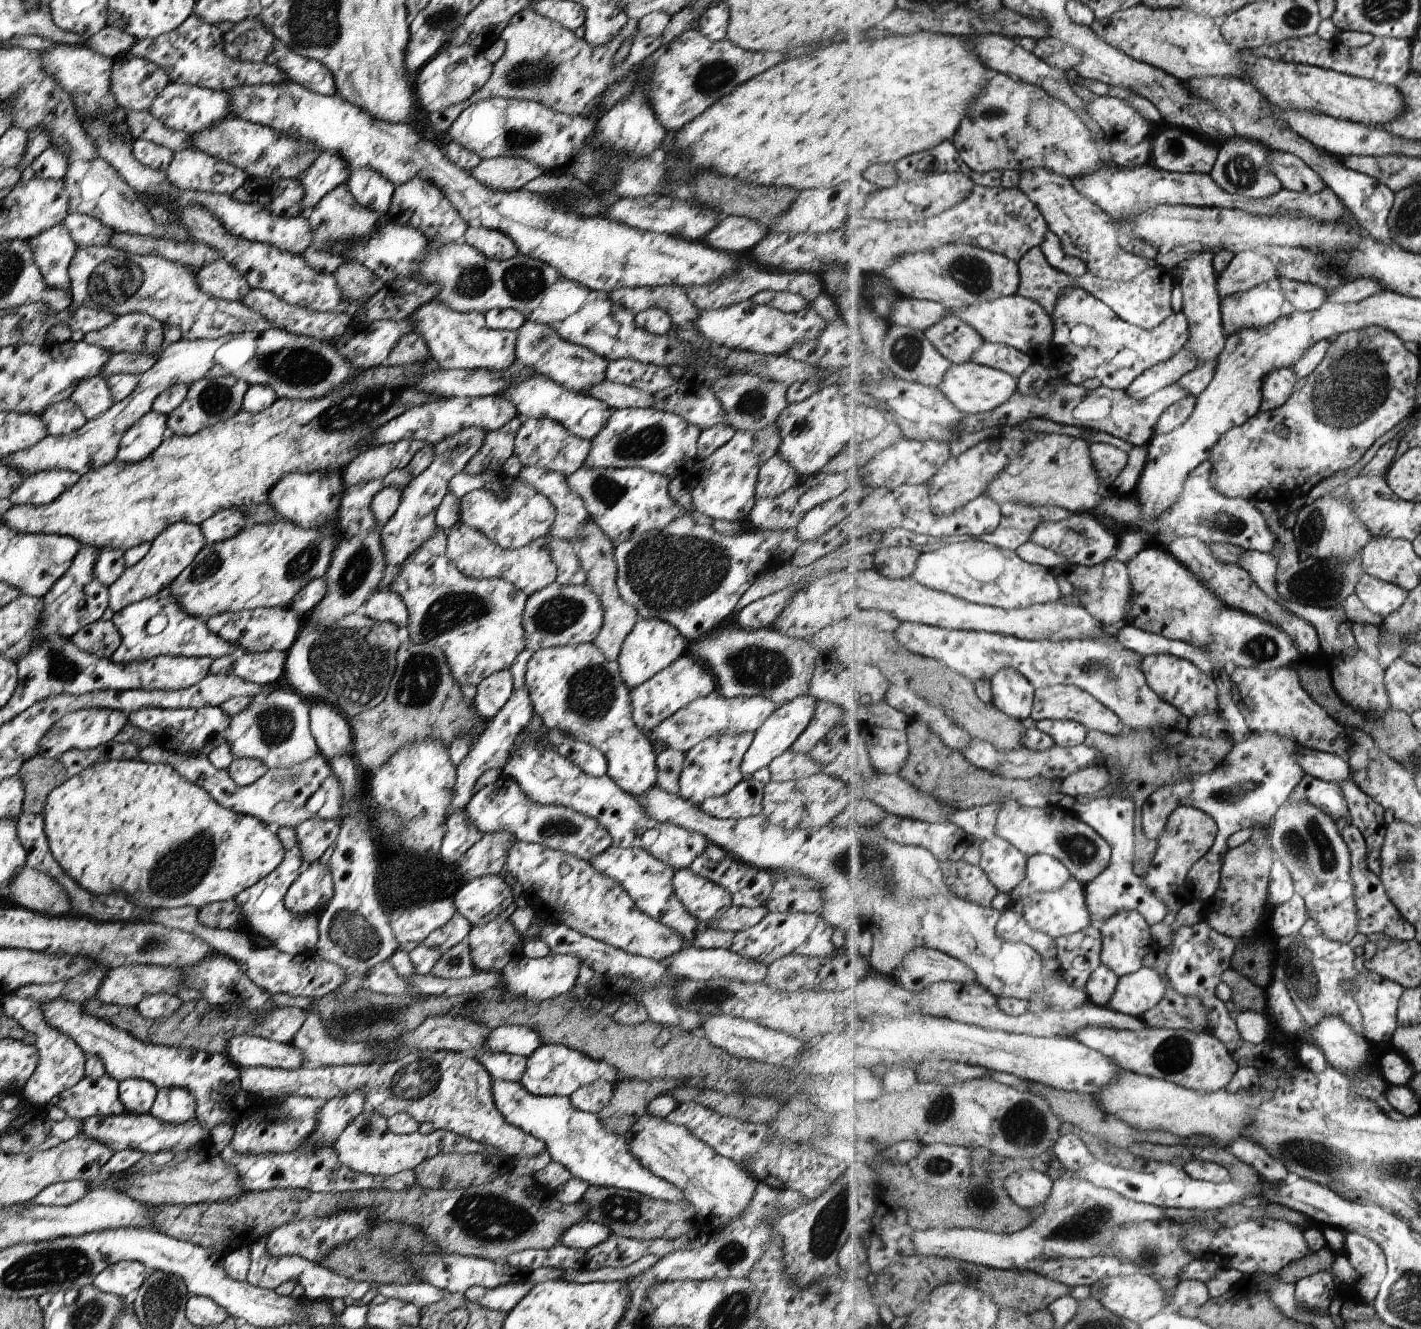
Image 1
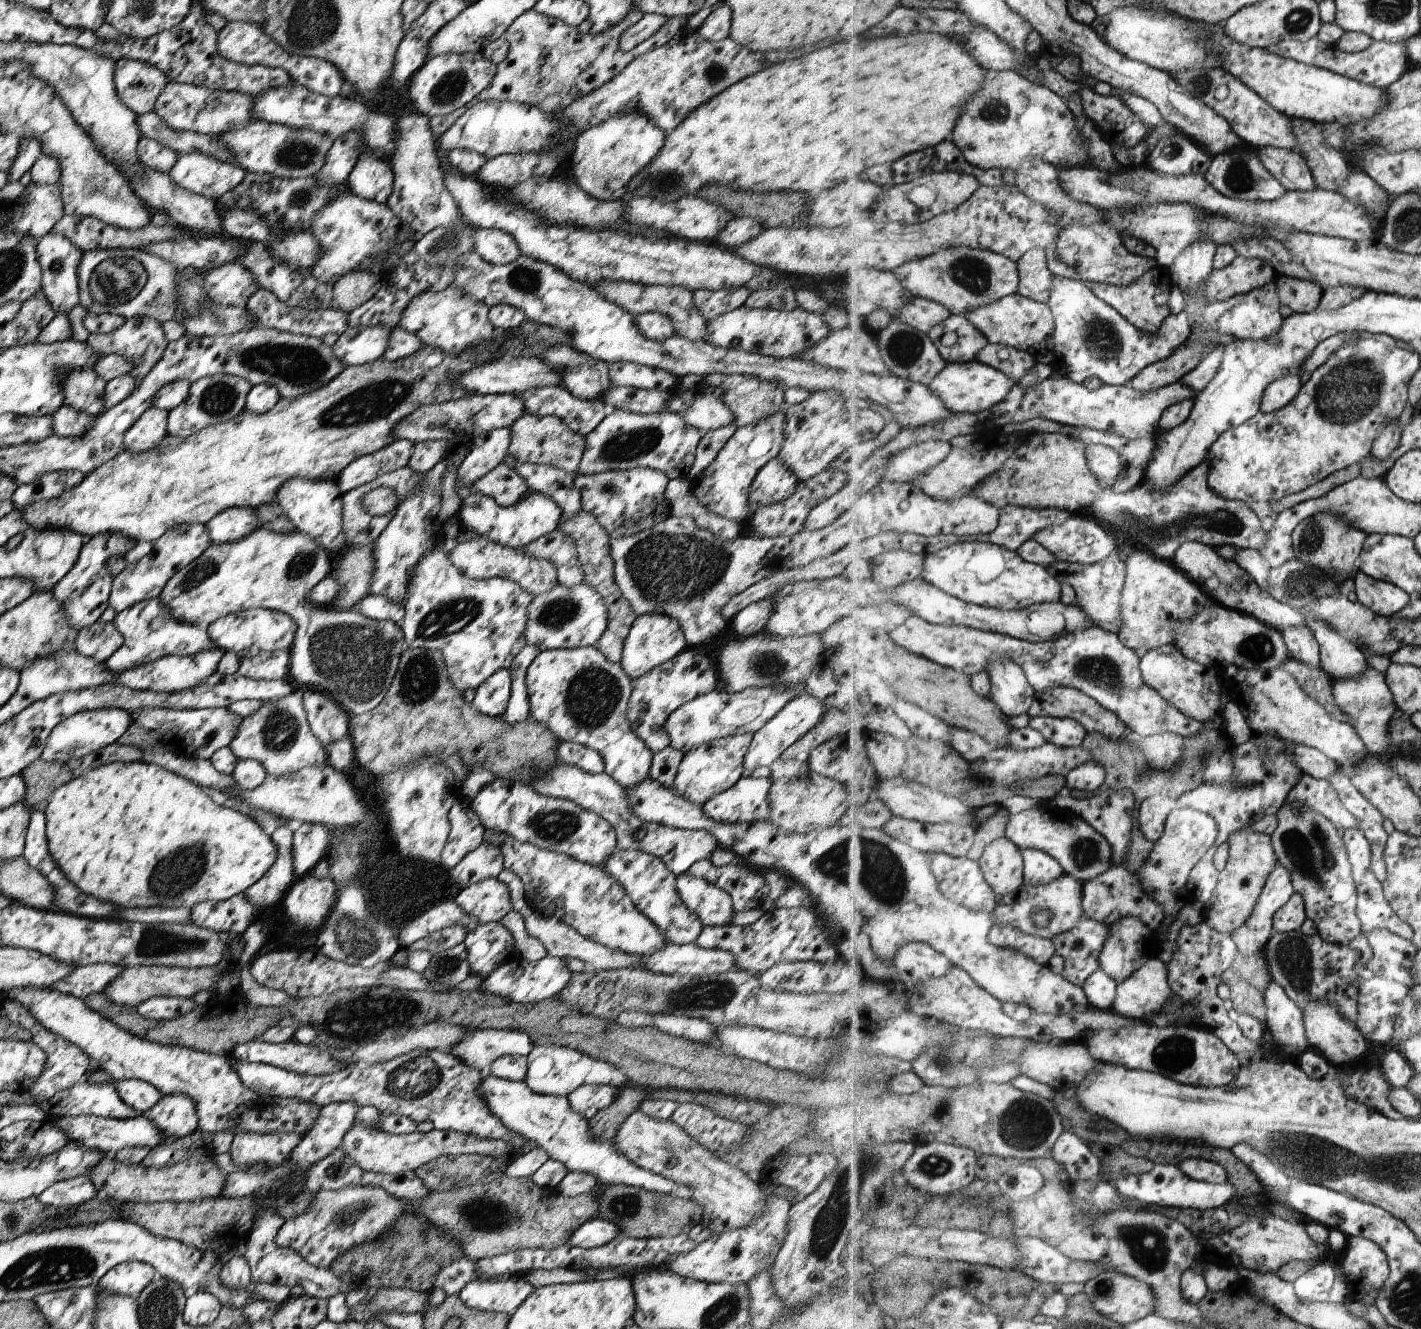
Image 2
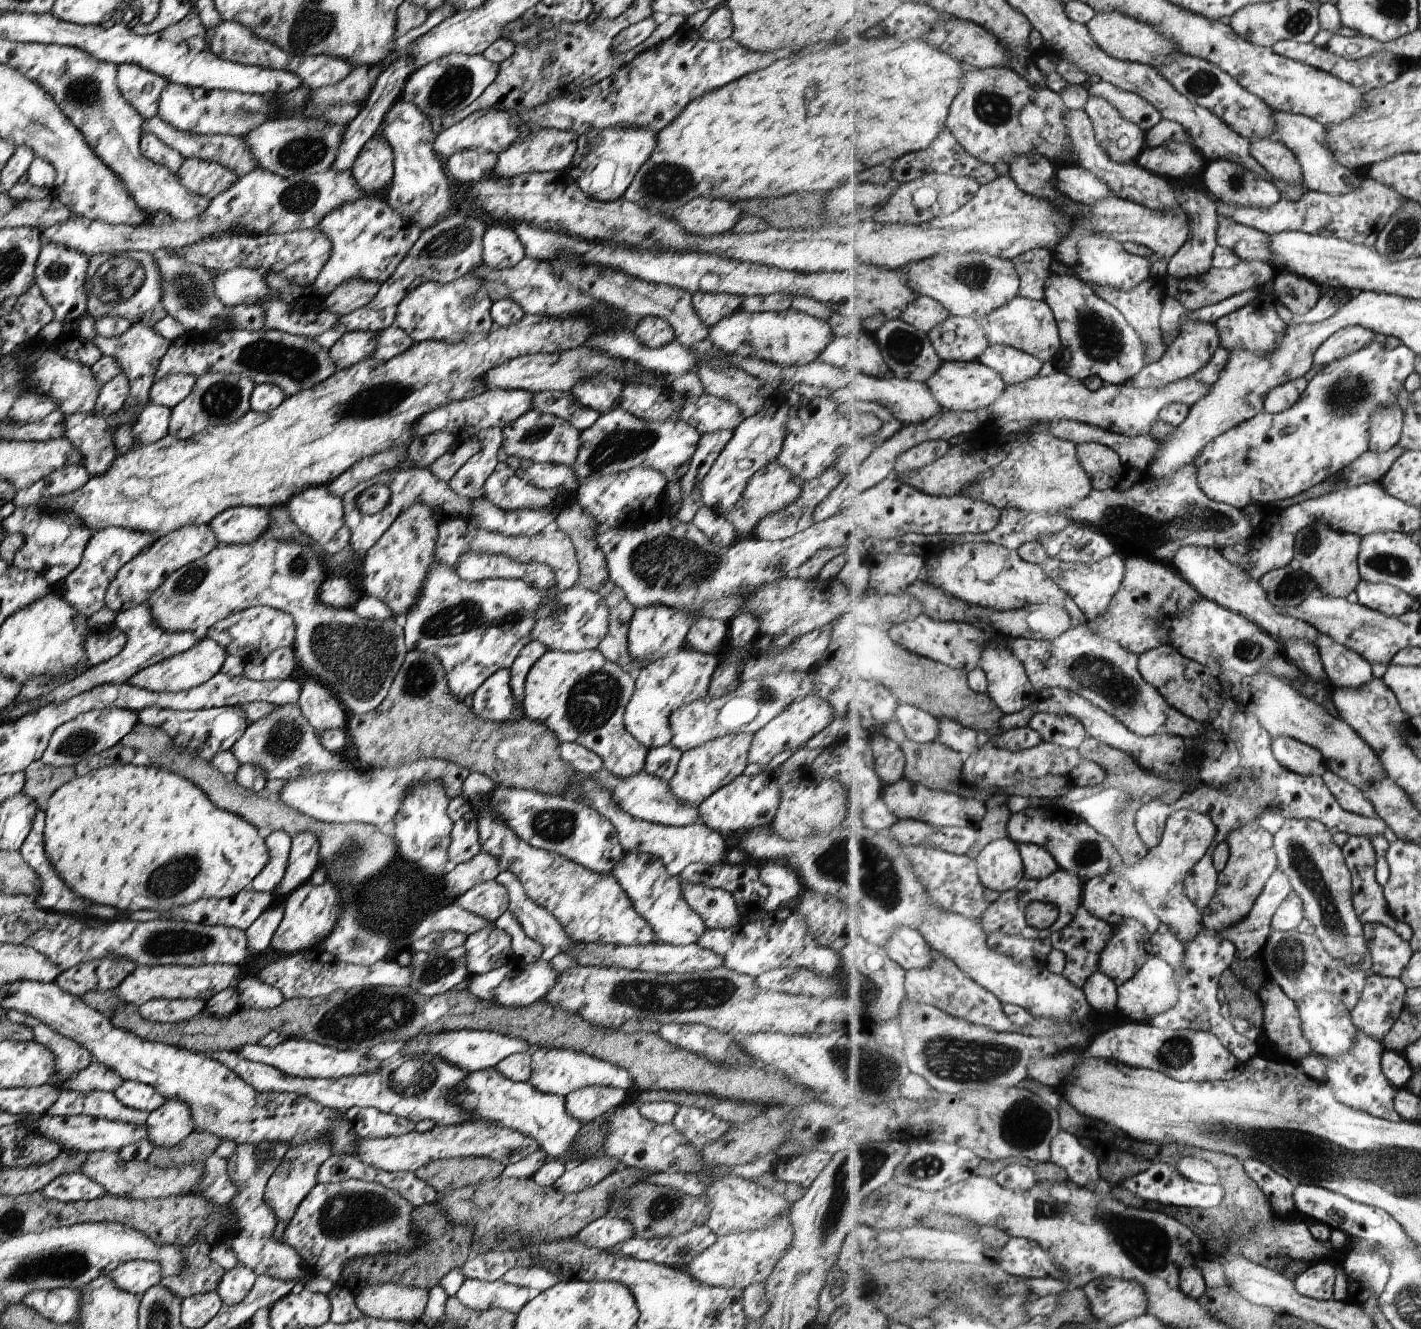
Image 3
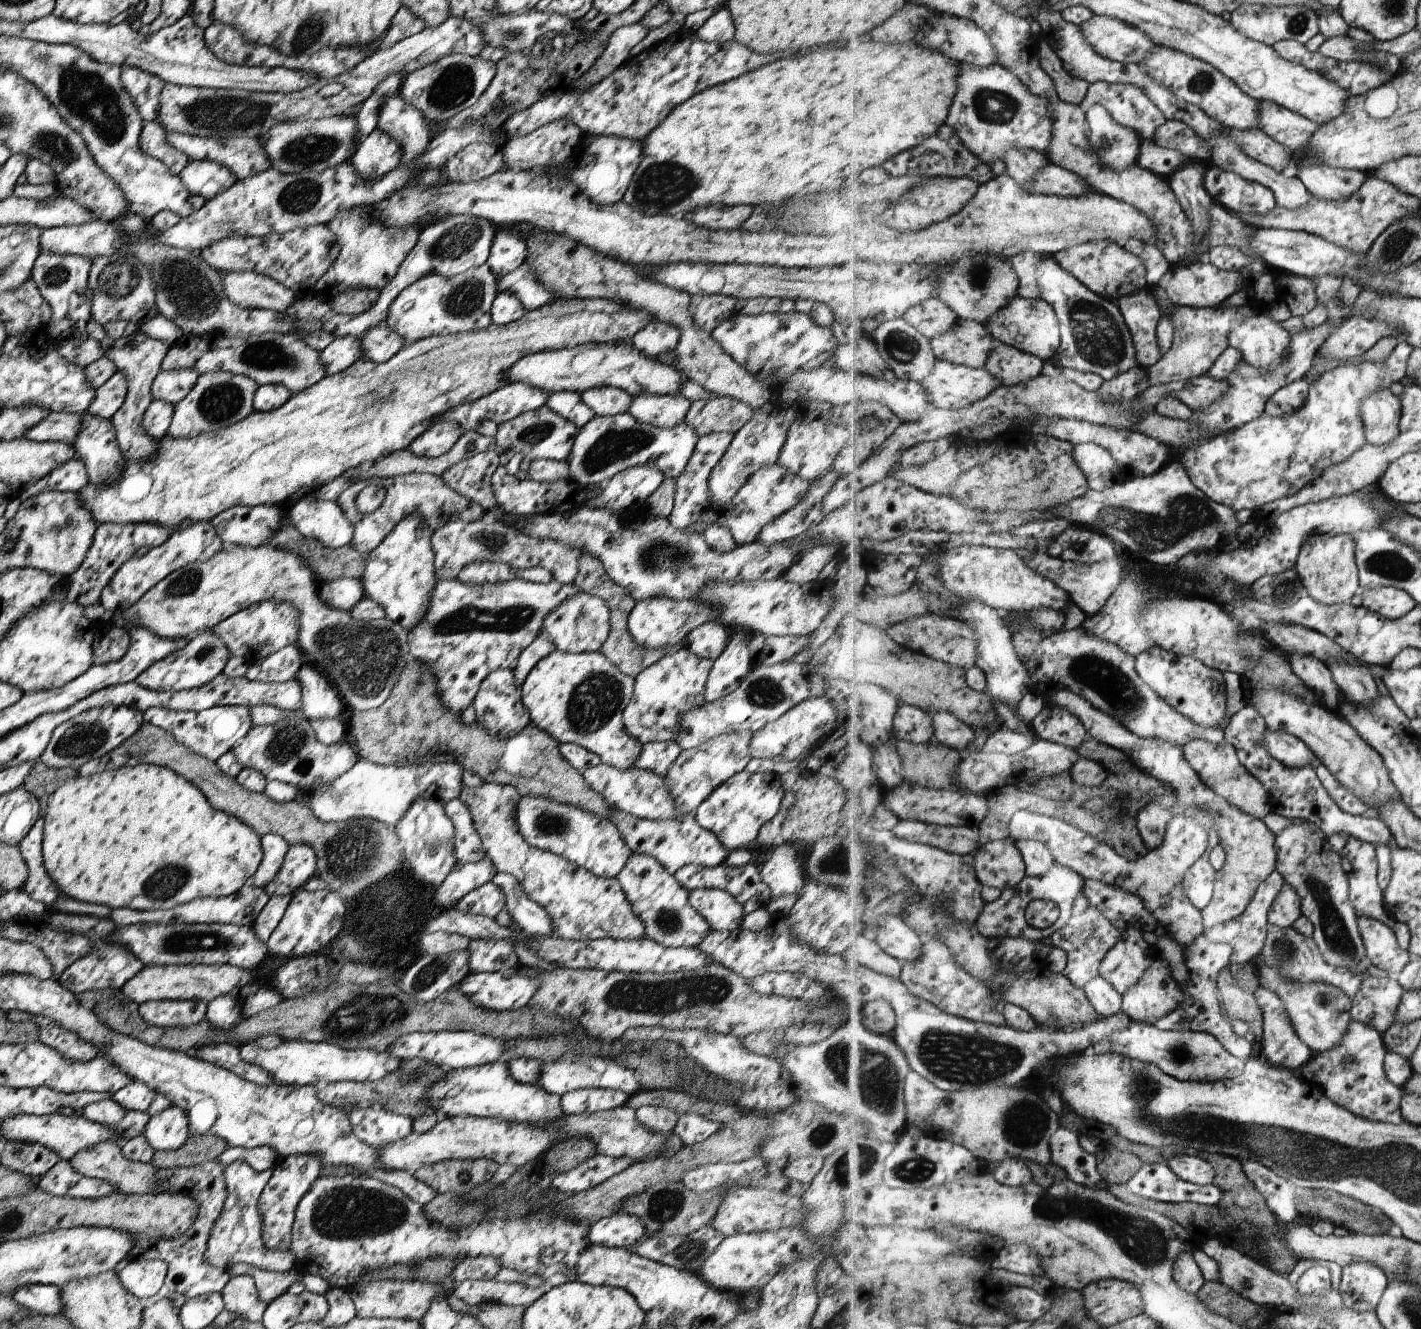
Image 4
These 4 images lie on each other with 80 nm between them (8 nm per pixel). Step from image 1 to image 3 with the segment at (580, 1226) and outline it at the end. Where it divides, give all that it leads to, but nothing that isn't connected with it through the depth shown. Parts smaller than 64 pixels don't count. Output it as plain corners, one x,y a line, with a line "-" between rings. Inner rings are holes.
607,1214
589,1222
575,1234
575,1240
579,1240
579,1244
597,1250
612,1248
615,1244
632,1237
633,1228
627,1220
611,1218

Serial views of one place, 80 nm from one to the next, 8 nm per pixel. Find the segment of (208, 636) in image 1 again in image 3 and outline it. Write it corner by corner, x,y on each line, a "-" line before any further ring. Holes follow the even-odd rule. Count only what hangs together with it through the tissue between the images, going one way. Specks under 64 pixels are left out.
141,603
137,606
131,607
130,609
119,611
115,614
113,624
125,635
126,643
124,647
119,651
119,654
111,657
105,662
87,666
87,668
73,680
65,682
65,684
59,684
57,688
53,688
53,692
49,690
47,694
43,696
37,696
33,700
27,700
27,702
21,702
17,706
13,706
11,710
7,710
7,716
5,716
4,722
13,722
15,718
35,710
37,706
45,706
49,702
53,704
59,704
89,690
89,688
95,688
97,685
101,684
121,684
127,683
129,677
134,675
136,672
147,668
148,665
155,664
160,660
169,658
170,656
179,654
180,652
185,652
188,648
193,646
193,643
198,641
192,632
178,632
178,633
168,633
165,632
161,627
157,626
157,623
153,620
150,615
150,610
147,603

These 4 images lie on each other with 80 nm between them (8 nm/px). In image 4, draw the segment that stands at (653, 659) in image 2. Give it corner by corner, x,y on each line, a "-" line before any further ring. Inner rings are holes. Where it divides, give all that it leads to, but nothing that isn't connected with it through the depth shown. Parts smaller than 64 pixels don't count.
652,596
643,600
634,601
629,611
626,627
631,638
642,647
657,648
674,645
683,639
696,626
704,622
713,622
718,617
719,609
701,604
699,600
677,599
666,596

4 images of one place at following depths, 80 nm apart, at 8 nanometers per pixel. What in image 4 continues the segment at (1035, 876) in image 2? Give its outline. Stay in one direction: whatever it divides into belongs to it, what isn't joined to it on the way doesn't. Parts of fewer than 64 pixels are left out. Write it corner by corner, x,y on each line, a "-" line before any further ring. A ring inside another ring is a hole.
1027,837
1009,838
1019,849
1023,860
1026,862
1029,876
1044,875
1055,865
1054,856
1046,844
1040,840

